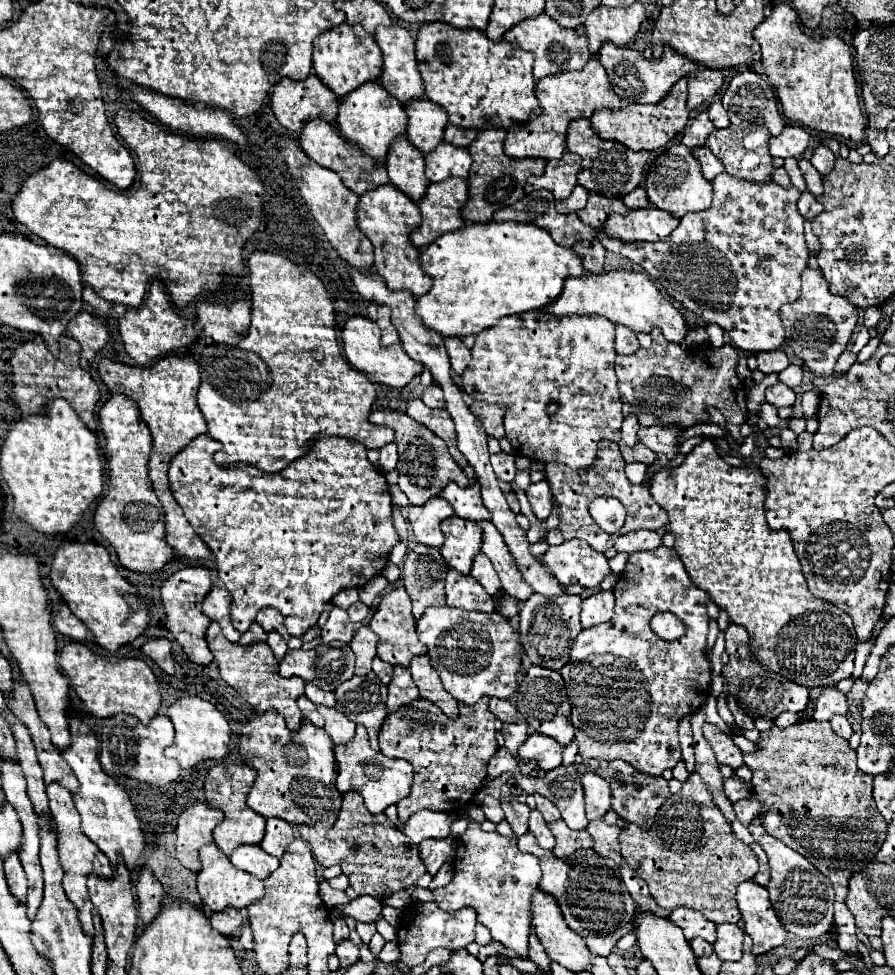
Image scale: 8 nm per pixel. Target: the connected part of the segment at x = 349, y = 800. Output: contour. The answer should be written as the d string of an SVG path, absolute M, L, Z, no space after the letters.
M345 793L343 807L337 817L337 823L327 833L327 837L313 837L311 829L301 827L301 837L311 845L315 861L323 867L339 865L343 875L349 879L349 885L357 895L379 897L379 901L391 897L399 889L411 887L421 875L425 875L423 861L419 861L419 849L401 833L385 813L373 815L367 813L363 797L359 793Z

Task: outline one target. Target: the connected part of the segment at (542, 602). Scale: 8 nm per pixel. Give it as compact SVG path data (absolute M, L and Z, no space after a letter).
M533 593L519 611L519 637L525 655L533 665L541 665L547 669L561 669L567 663L569 649L573 639L581 631L579 623L581 597L579 595L559 595L559 597L543 597Z

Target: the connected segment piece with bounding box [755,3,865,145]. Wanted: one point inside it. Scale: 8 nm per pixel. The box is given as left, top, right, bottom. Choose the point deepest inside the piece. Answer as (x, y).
(814, 81)

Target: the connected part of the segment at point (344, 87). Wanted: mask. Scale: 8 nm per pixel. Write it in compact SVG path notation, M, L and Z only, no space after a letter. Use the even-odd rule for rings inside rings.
M343 23L337 29L331 29L325 35L319 35L315 41L315 47L313 47L315 75L321 79L325 87L329 87L335 93L337 99L343 99L347 93L355 91L367 81L379 83L381 67L383 67L381 49L365 29Z

